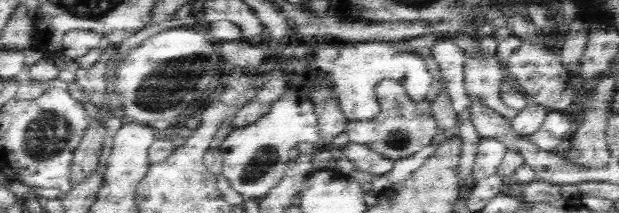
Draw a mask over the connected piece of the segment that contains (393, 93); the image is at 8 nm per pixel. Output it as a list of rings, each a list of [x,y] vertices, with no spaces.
[[[390,79],[379,83],[377,99],[379,100],[380,111],[375,119],[347,123],[345,132],[351,142],[366,145],[373,151],[392,160],[411,157],[417,151],[430,145],[438,128],[431,111],[431,102],[413,103],[407,97],[404,87],[398,81],[391,81]]]

